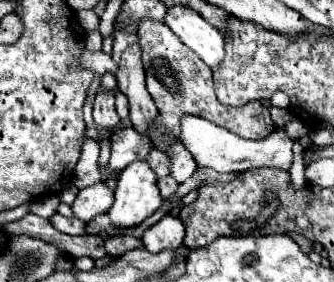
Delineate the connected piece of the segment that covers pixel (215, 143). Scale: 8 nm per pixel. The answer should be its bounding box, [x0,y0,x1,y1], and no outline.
[181,116,293,172]

